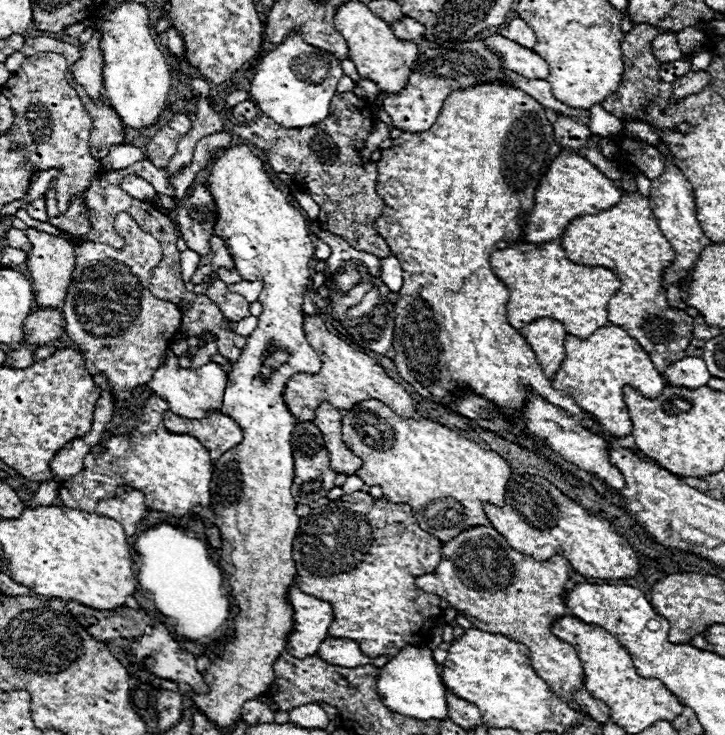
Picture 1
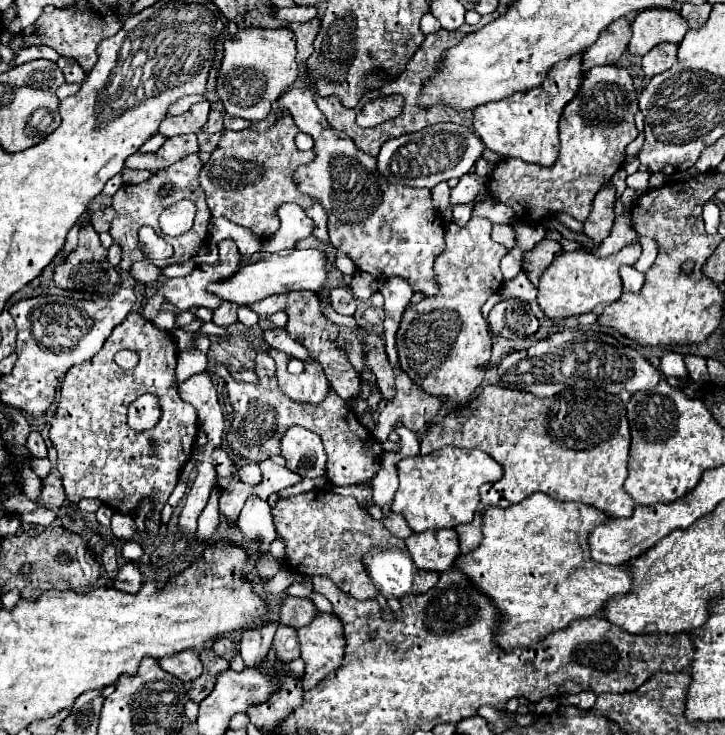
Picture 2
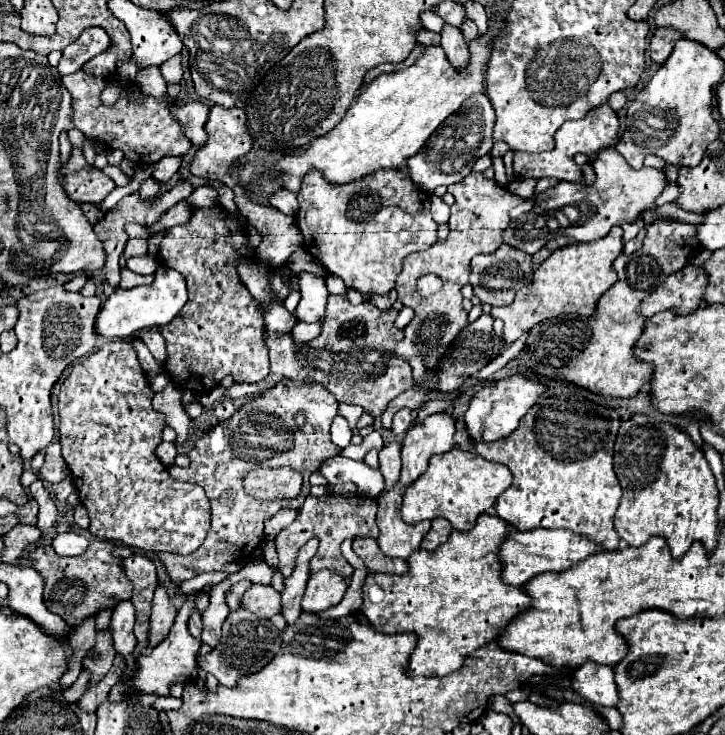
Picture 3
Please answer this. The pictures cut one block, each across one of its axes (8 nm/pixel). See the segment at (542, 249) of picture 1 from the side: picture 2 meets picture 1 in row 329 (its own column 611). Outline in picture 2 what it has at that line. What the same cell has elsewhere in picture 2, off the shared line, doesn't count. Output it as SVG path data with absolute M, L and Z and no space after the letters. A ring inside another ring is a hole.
M544 492L528 496L526 500L510 508L484 508L482 510L482 544L470 552L460 554L456 568L468 572L470 580L484 590L502 614L502 624L498 626L498 644L504 650L518 646L530 646L544 640L548 634L564 630L572 620L590 618L606 608L606 602L614 596L626 596L634 588L634 578L628 564L608 566L592 560L588 536L596 526L610 522L612 516L600 512L594 506L582 502L560 502Z

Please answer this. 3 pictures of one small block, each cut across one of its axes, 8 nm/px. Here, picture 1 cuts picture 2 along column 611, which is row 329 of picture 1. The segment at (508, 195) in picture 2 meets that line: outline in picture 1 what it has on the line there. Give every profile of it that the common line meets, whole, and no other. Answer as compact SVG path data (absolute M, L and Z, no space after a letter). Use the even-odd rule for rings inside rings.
M126 212L116 215L114 228L125 240L122 250L116 250L112 246L86 242L84 238L76 238L76 268L74 278L68 286L68 294L64 300L64 320L66 320L66 334L80 346L86 354L86 368L92 374L106 374L114 410L126 410L128 402L134 396L134 390L142 384L146 384L152 374L160 368L162 354L170 348L178 328L180 328L180 312L174 304L154 298L148 292L152 268L160 264L162 250L160 242L152 238L152 234L140 230L140 226L132 220L132 216Z

